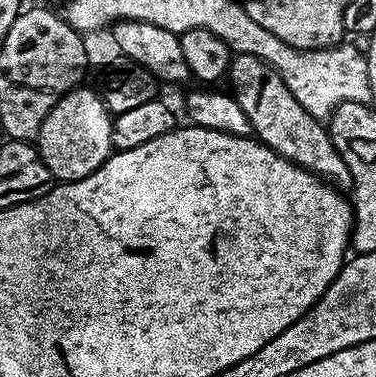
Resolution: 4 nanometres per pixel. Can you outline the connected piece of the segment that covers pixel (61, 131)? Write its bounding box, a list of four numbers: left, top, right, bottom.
[38,87,112,181]

